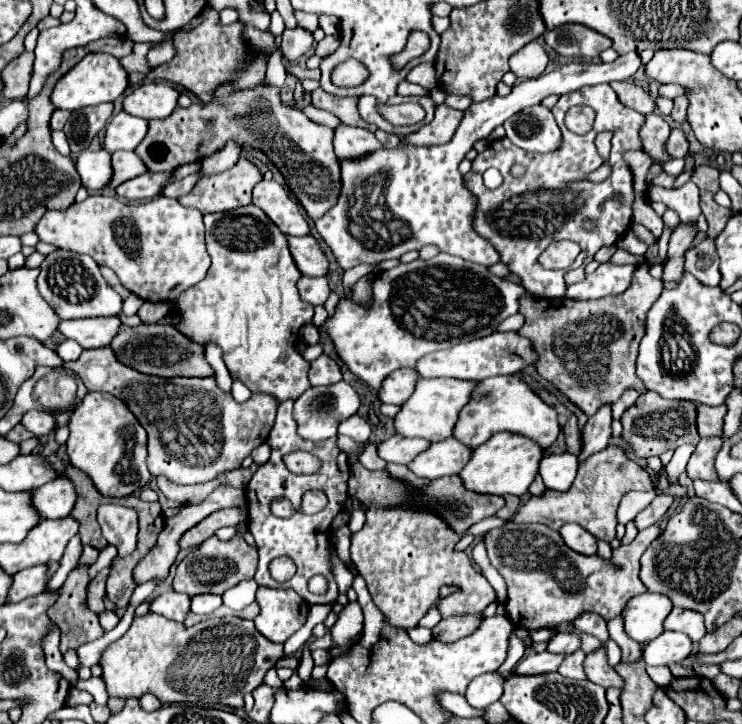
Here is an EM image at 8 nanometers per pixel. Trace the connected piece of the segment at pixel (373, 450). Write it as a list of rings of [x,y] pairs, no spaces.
[[[370,444],[370,446],[364,450],[364,454],[360,456],[360,462],[362,462],[364,468],[368,468],[368,470],[384,470],[384,468],[386,468],[386,460],[382,460],[382,458],[378,456],[376,444]]]

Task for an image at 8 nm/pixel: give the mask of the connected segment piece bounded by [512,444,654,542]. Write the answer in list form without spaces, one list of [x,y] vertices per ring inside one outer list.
[[[610,444],[608,448],[588,456],[580,468],[578,476],[572,484],[570,490],[558,492],[558,490],[546,490],[544,496],[536,498],[532,496],[524,506],[518,508],[516,516],[512,518],[518,524],[528,524],[528,522],[540,522],[550,526],[552,530],[560,530],[568,522],[576,522],[582,528],[586,528],[590,534],[594,534],[598,540],[612,542],[616,538],[616,510],[622,500],[622,496],[630,490],[652,490],[652,480],[650,474],[630,460],[624,452],[622,446]]]

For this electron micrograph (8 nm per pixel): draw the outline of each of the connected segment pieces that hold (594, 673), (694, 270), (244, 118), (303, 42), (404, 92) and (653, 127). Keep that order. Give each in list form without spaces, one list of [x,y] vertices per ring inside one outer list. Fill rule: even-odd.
[[[604,648],[588,654],[584,660],[584,668],[586,668],[588,680],[592,680],[594,684],[600,684],[604,688],[610,688],[610,686],[624,688],[624,678],[608,664]]]
[[[706,238],[698,246],[692,246],[690,252],[686,252],[684,268],[690,274],[694,274],[702,284],[718,286],[720,270],[718,270],[718,254],[714,248],[714,240]]]
[[[256,86],[254,90],[234,92],[218,88],[214,102],[192,104],[190,108],[174,108],[166,120],[150,120],[148,134],[138,144],[136,154],[152,172],[170,172],[182,164],[198,162],[222,148],[228,140],[248,144],[262,150],[274,166],[284,174],[286,184],[306,208],[312,220],[324,216],[340,196],[340,160],[334,154],[334,132],[326,126],[310,122],[304,112],[280,102],[280,90]]]
[[[296,26],[294,30],[284,30],[282,34],[282,54],[286,60],[296,60],[312,48],[312,32]]]
[[[400,82],[397,87],[397,94],[401,96],[424,96],[424,94],[428,94],[426,92],[426,88],[422,88],[422,86],[416,86],[416,84],[410,84],[410,82]]]
[[[660,114],[646,116],[646,124],[642,126],[640,136],[642,136],[644,152],[652,160],[658,160],[658,162],[670,160],[670,156],[666,152],[666,142],[668,142],[668,136],[670,136],[670,126],[668,126],[668,122]]]

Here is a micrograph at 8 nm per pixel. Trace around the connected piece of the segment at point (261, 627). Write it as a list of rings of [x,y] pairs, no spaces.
[[[258,588],[256,602],[260,606],[260,614],[254,620],[256,628],[274,642],[286,642],[308,618],[306,600],[294,590]]]

